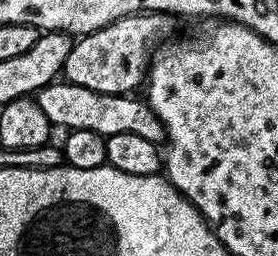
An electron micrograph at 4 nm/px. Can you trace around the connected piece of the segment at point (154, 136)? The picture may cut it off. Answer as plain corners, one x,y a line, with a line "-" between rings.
52,82
46,84
37,94
37,102
45,118
56,128
62,130
93,130
103,137
113,134
137,134
140,138
149,138
149,142
159,144
164,139
163,124
153,114
153,110
142,99
134,100
131,94
110,96
89,90
85,86

